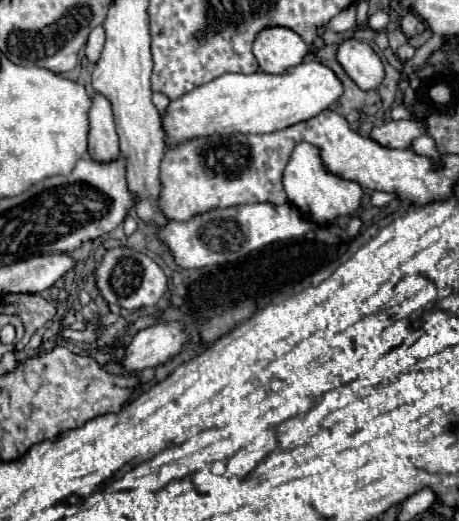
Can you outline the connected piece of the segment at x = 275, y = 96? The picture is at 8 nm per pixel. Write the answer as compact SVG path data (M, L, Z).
M301 62L283 74L265 74L265 72L255 72L255 74L223 74L221 78L215 78L213 82L207 82L203 86L197 86L189 94L183 94L177 100L171 100L161 124L165 130L165 142L171 146L185 144L187 140L193 138L205 138L213 134L267 134L275 130L283 130L287 126L293 126L297 122L309 120L317 116L319 112L327 110L343 92L343 86L339 78L323 66L321 62Z

